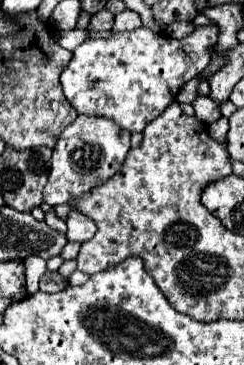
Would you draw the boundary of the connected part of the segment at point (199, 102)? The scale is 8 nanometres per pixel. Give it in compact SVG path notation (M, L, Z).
M197 96L193 100L193 108L195 108L195 116L201 118L203 122L207 122L207 124L215 122L221 116L221 112L217 110L217 104L211 102L207 96Z

